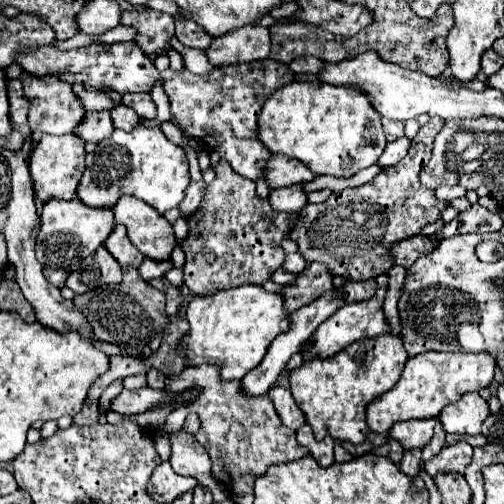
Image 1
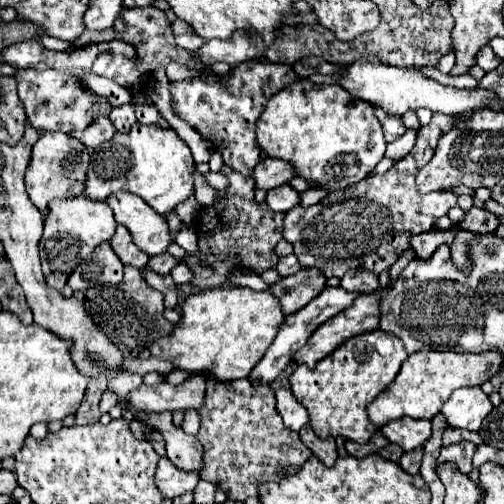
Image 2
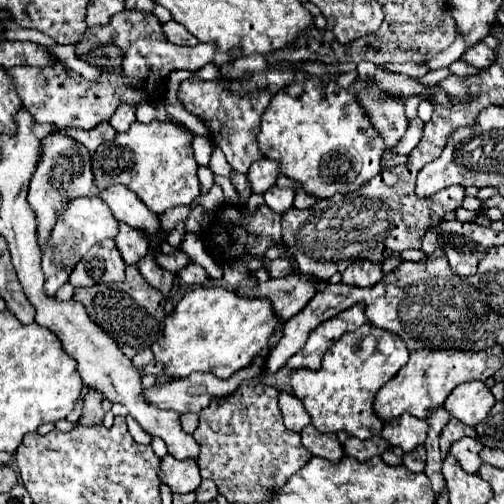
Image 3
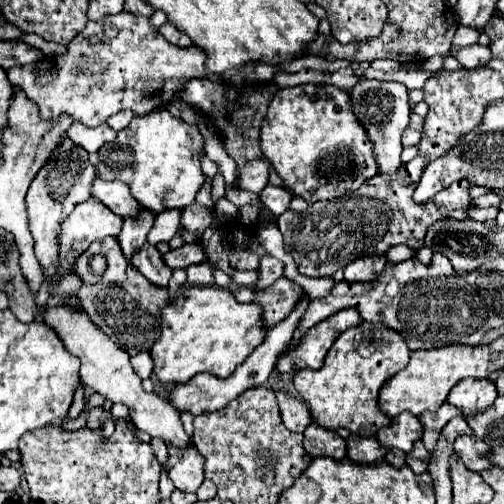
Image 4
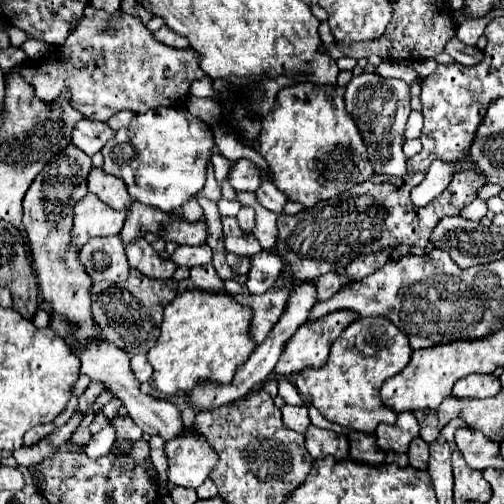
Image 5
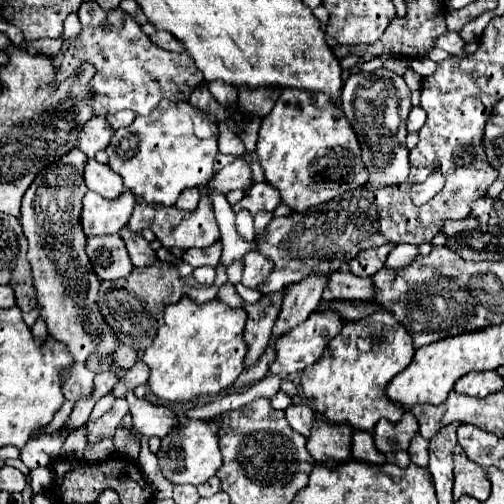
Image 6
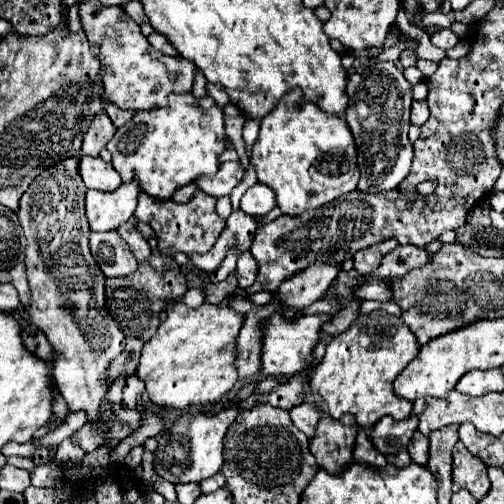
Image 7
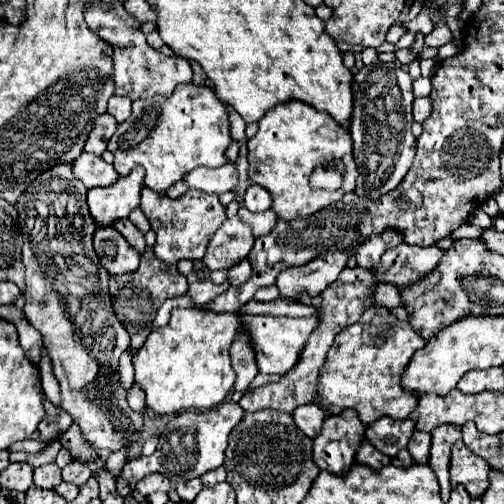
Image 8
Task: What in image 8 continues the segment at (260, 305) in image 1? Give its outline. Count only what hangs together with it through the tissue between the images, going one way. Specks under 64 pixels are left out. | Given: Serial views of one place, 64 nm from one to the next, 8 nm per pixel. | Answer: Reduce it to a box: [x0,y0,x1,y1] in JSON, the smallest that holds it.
[132,308,240,414]

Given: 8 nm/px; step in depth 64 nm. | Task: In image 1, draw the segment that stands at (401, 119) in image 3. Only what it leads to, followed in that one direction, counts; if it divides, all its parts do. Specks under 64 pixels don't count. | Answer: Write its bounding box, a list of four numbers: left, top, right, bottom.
[384,120,404,140]

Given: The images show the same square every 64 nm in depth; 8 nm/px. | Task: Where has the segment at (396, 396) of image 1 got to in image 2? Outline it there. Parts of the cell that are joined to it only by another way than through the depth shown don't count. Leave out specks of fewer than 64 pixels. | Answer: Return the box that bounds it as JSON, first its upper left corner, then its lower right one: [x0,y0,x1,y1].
[368,352,502,428]

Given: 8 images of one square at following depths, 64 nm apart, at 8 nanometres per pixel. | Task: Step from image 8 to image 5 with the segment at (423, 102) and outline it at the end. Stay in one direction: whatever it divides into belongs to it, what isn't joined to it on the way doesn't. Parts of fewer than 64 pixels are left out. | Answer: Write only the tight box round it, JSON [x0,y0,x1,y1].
[404,110,422,140]

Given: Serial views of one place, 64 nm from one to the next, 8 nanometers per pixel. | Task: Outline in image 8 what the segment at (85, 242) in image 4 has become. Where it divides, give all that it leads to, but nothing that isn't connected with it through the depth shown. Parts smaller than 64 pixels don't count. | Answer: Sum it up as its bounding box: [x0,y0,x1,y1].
[88,168,144,228]

